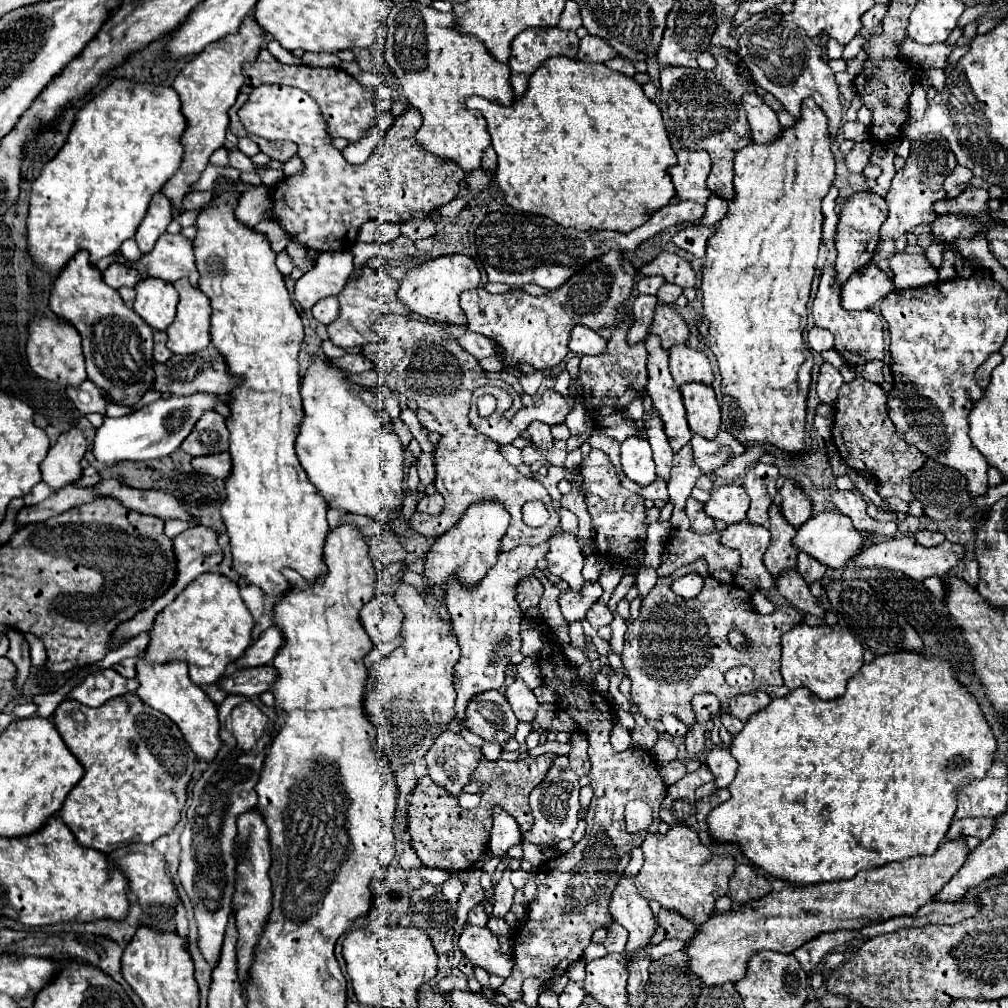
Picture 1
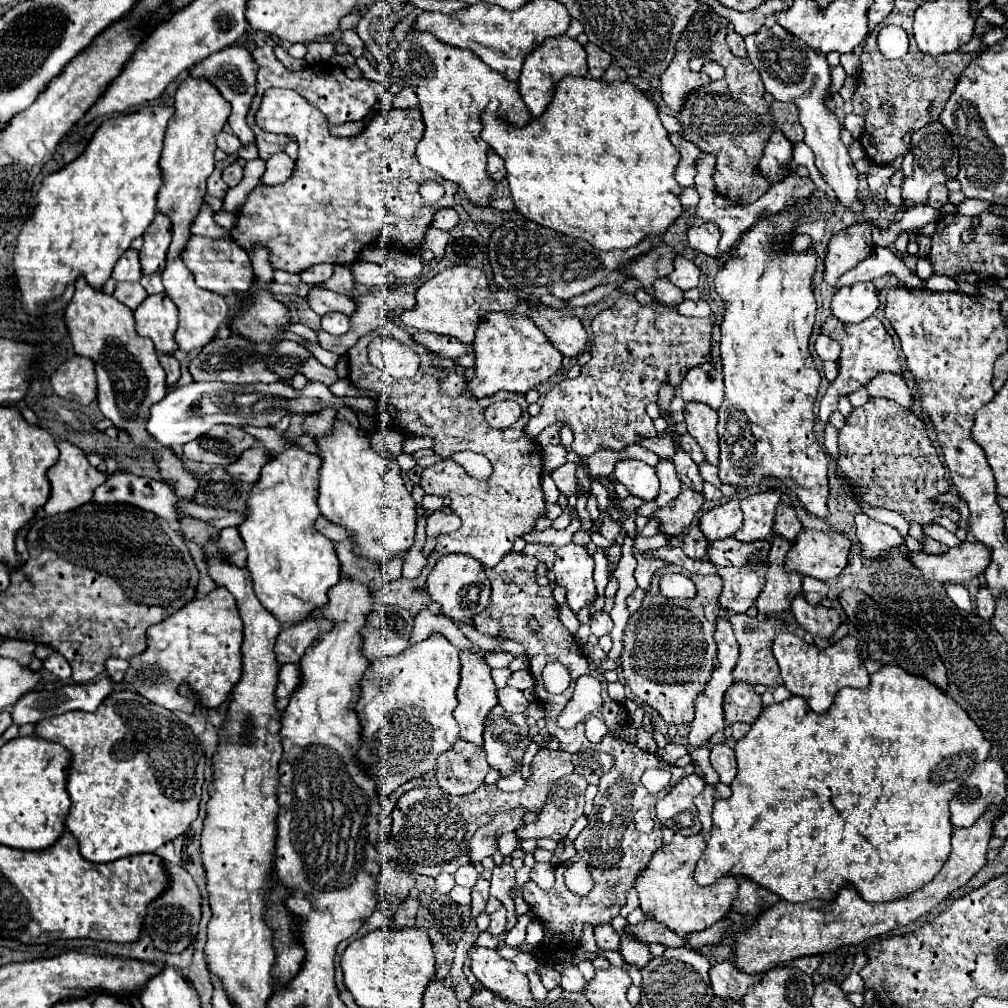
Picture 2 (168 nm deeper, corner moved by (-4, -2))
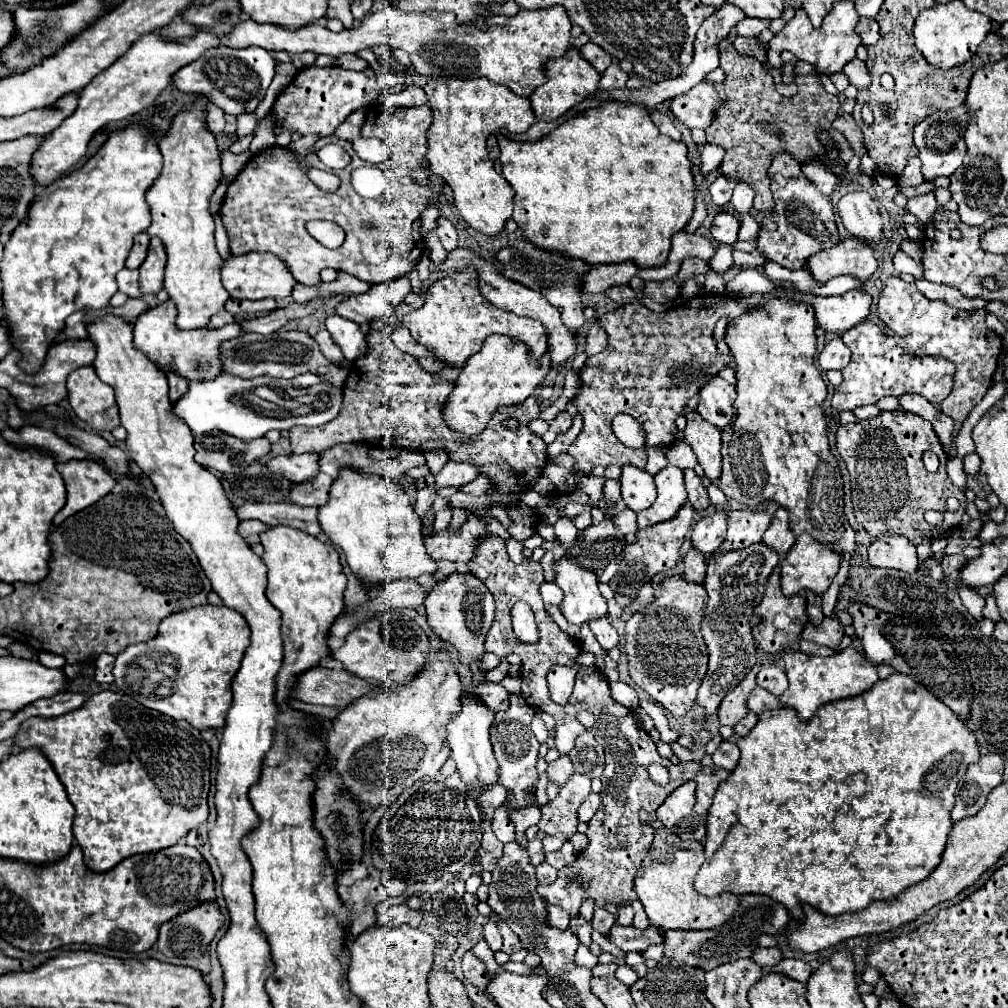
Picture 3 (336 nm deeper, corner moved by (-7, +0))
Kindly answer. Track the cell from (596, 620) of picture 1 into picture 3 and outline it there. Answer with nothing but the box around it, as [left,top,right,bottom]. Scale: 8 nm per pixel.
[590,616,618,650]

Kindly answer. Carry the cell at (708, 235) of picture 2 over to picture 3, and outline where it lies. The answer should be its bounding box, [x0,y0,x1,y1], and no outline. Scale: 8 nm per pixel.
[710,212,740,244]

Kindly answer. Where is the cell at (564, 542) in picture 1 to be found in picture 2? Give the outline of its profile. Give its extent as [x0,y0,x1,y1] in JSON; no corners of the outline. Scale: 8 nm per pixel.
[555,544,597,614]

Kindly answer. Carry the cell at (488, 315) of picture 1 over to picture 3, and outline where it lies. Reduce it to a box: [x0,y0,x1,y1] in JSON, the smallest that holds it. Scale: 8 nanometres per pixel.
[444,334,550,436]

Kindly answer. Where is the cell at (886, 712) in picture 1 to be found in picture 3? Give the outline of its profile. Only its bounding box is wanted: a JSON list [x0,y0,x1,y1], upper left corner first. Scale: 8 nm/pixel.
[694,672,980,918]

